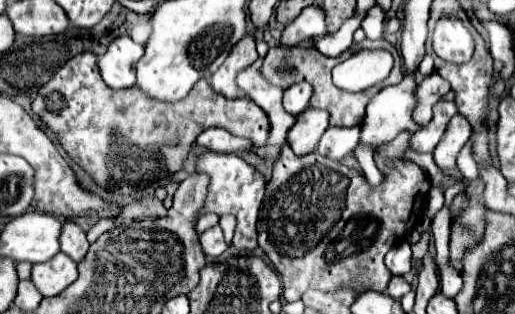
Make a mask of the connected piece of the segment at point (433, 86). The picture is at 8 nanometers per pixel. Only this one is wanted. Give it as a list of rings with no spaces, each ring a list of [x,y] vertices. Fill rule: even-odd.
[[[431,73],[429,77],[425,77],[417,87],[417,109],[413,111],[415,123],[425,125],[433,115],[433,105],[443,95],[447,95],[449,89],[451,89],[449,81],[445,81],[439,73]]]

